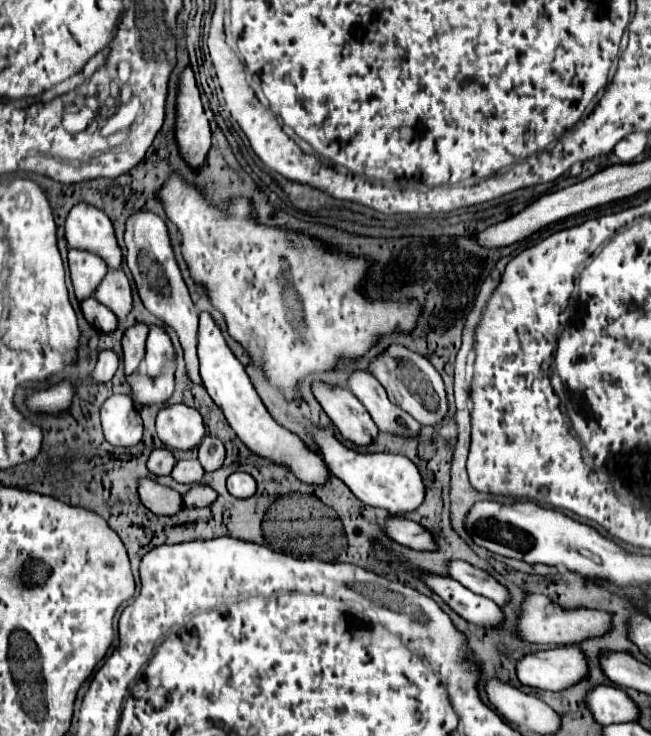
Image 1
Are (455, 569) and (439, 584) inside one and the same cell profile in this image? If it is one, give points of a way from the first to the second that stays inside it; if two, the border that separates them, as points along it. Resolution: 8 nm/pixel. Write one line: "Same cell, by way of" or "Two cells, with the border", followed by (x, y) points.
Two cells, with the border (445, 574), (466, 586), (471, 592), (489, 598), (489, 600), (502, 607)

